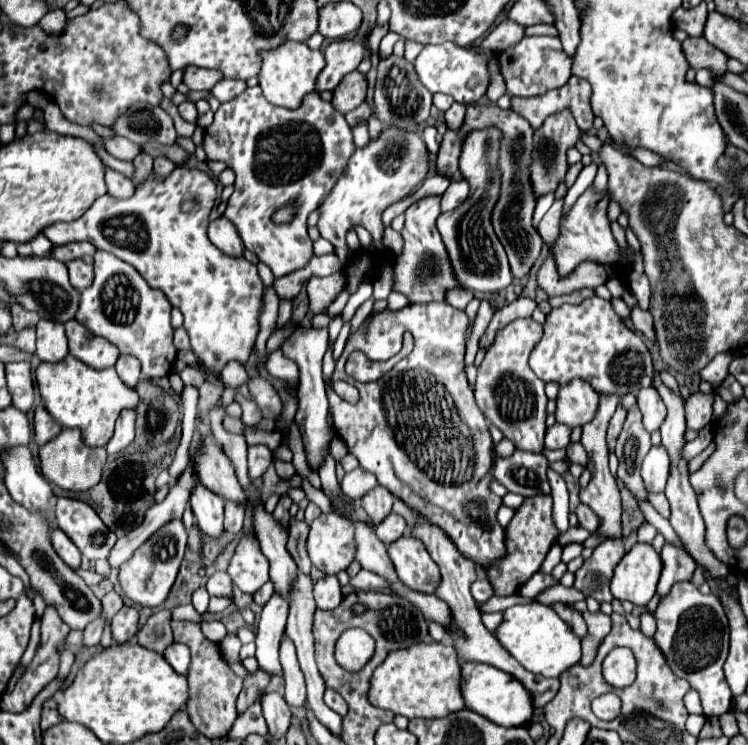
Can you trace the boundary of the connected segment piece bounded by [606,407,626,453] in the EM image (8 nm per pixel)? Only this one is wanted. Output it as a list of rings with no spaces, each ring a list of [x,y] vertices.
[[[618,407],[616,413],[612,415],[610,419],[610,425],[608,425],[608,435],[606,435],[606,441],[608,441],[608,451],[612,453],[614,451],[614,445],[616,445],[616,437],[620,435],[620,429],[622,429],[622,423],[626,419],[626,409],[624,407]]]

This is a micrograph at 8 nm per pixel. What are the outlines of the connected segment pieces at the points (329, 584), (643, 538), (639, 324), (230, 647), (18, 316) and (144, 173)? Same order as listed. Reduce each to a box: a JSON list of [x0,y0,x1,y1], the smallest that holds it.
[[314,575,342,611],[638,521,656,543],[630,305,656,341],[220,633,252,679],[10,305,40,331],[132,153,152,183]]

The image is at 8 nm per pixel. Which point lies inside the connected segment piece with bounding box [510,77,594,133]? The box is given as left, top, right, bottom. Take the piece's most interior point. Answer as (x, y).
(575, 95)

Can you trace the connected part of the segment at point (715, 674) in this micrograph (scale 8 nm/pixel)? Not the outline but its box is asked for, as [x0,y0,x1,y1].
[654,581,732,717]

